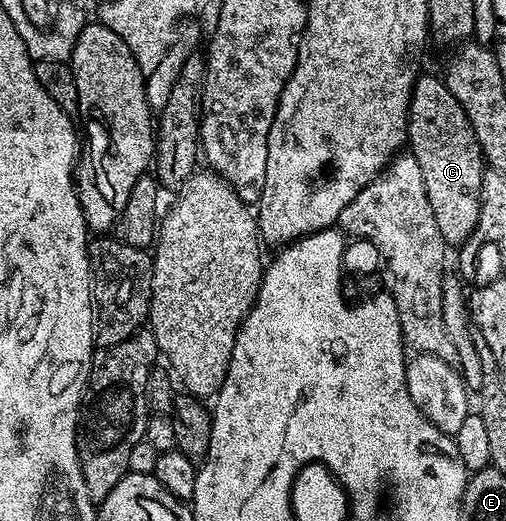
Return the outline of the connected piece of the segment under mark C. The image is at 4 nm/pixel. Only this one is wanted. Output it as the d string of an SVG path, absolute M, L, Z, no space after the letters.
M442 76L415 78L409 114L409 149L425 175L427 194L435 208L439 226L448 246L466 246L476 233L483 202L483 148L465 107L453 95L450 84Z

